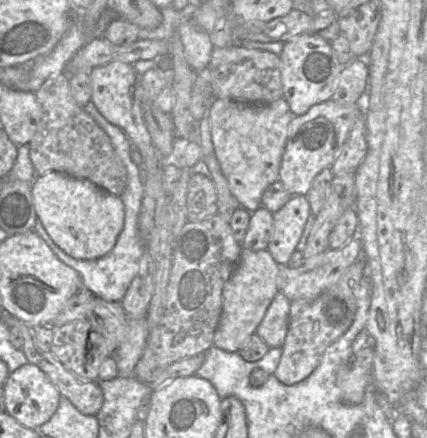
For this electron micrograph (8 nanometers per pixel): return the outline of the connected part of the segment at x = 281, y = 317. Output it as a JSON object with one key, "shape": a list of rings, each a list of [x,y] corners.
{"shape":[[[281,292],[273,298],[255,334],[271,348],[281,348],[288,331],[291,301]]]}

